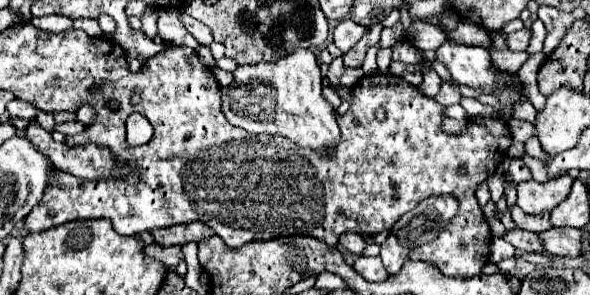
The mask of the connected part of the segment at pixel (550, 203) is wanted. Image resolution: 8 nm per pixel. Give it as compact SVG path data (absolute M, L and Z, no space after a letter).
M570 175L538 183L534 179L518 185L518 205L526 213L540 213L554 209L570 193Z

